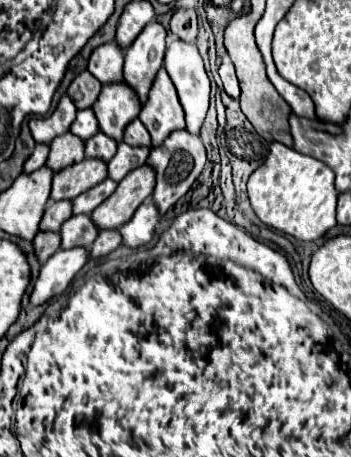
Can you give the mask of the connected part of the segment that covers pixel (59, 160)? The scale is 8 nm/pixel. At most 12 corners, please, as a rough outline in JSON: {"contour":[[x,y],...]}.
{"contour":[[57,136],[49,146],[53,172],[85,158],[85,140]]}

